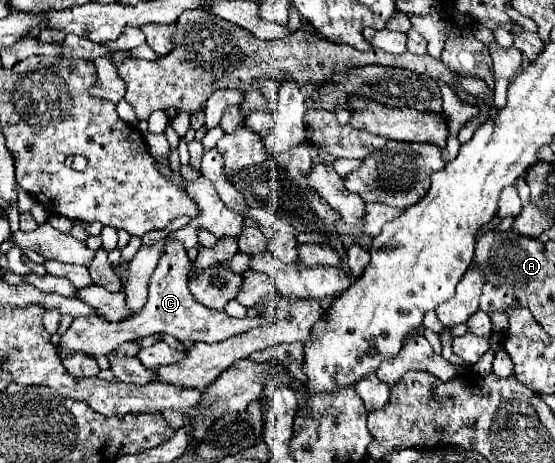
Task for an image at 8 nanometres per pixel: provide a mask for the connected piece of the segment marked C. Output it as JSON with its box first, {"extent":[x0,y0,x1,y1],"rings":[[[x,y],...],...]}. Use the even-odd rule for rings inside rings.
{"extent":[59,239,267,357],"rings":[[[175,239],[165,241],[165,249],[161,251],[159,263],[149,279],[149,299],[147,299],[145,307],[135,317],[129,317],[121,323],[109,323],[105,319],[101,321],[95,317],[89,317],[89,319],[79,317],[65,331],[65,335],[59,341],[59,347],[67,353],[83,351],[91,357],[99,357],[99,355],[111,353],[125,341],[133,341],[137,337],[147,337],[147,335],[155,335],[155,333],[167,333],[167,335],[177,337],[179,341],[217,343],[217,341],[229,339],[233,335],[239,335],[251,327],[267,323],[265,317],[263,319],[261,317],[235,319],[223,311],[213,311],[213,309],[197,303],[197,299],[193,299],[193,295],[187,287],[187,275],[191,269],[193,269],[193,261],[189,261],[183,243],[175,241]]]}

